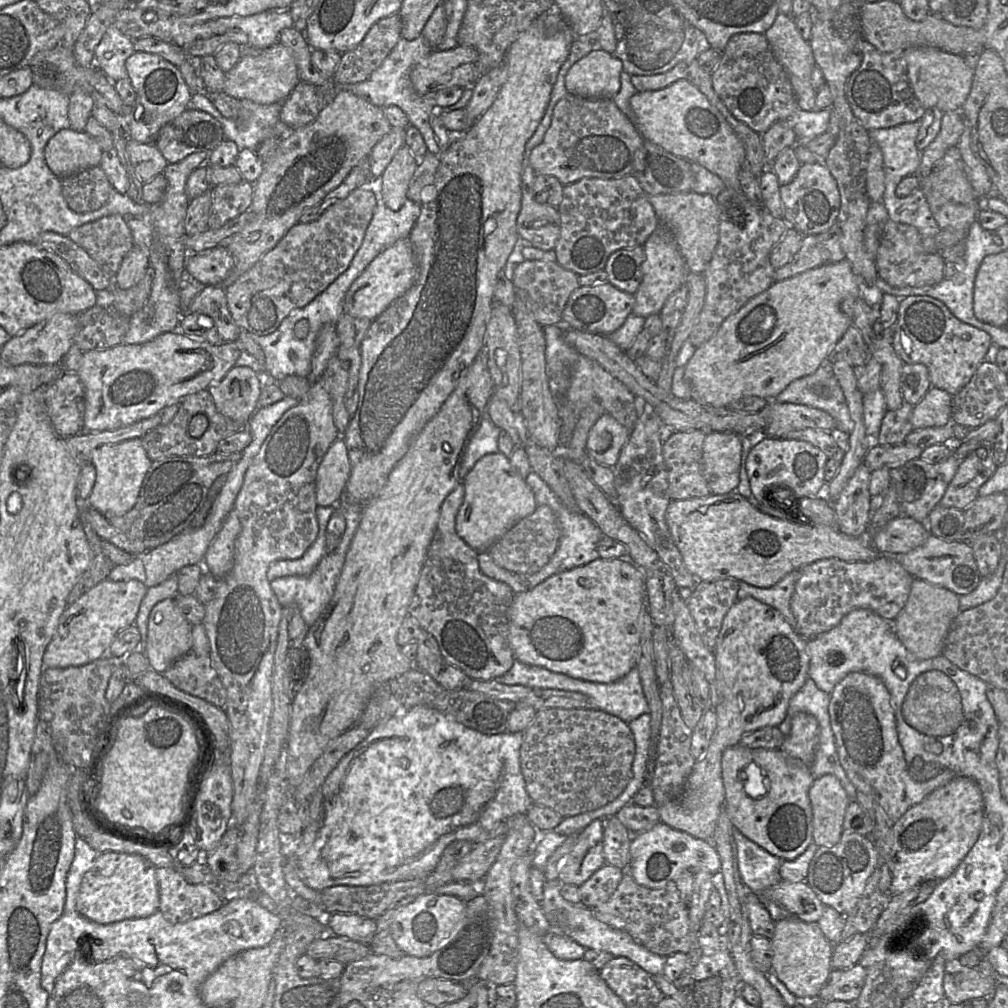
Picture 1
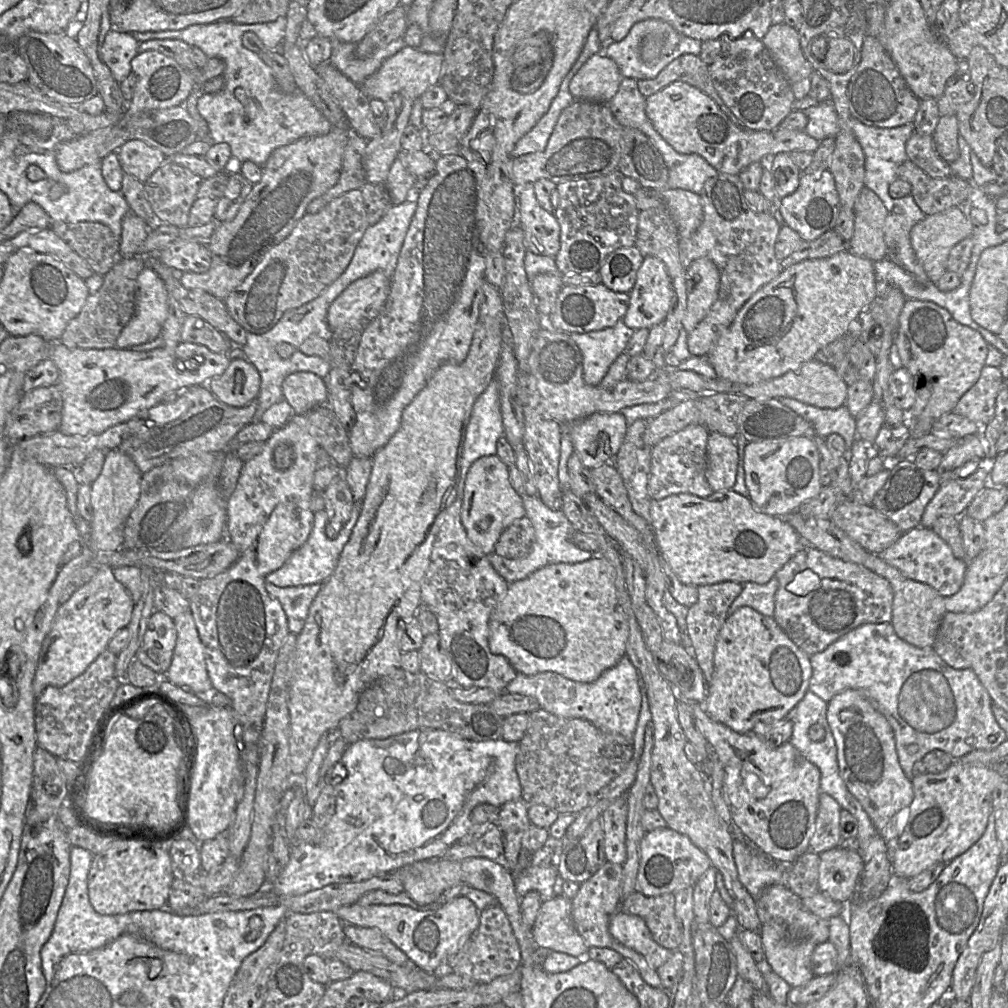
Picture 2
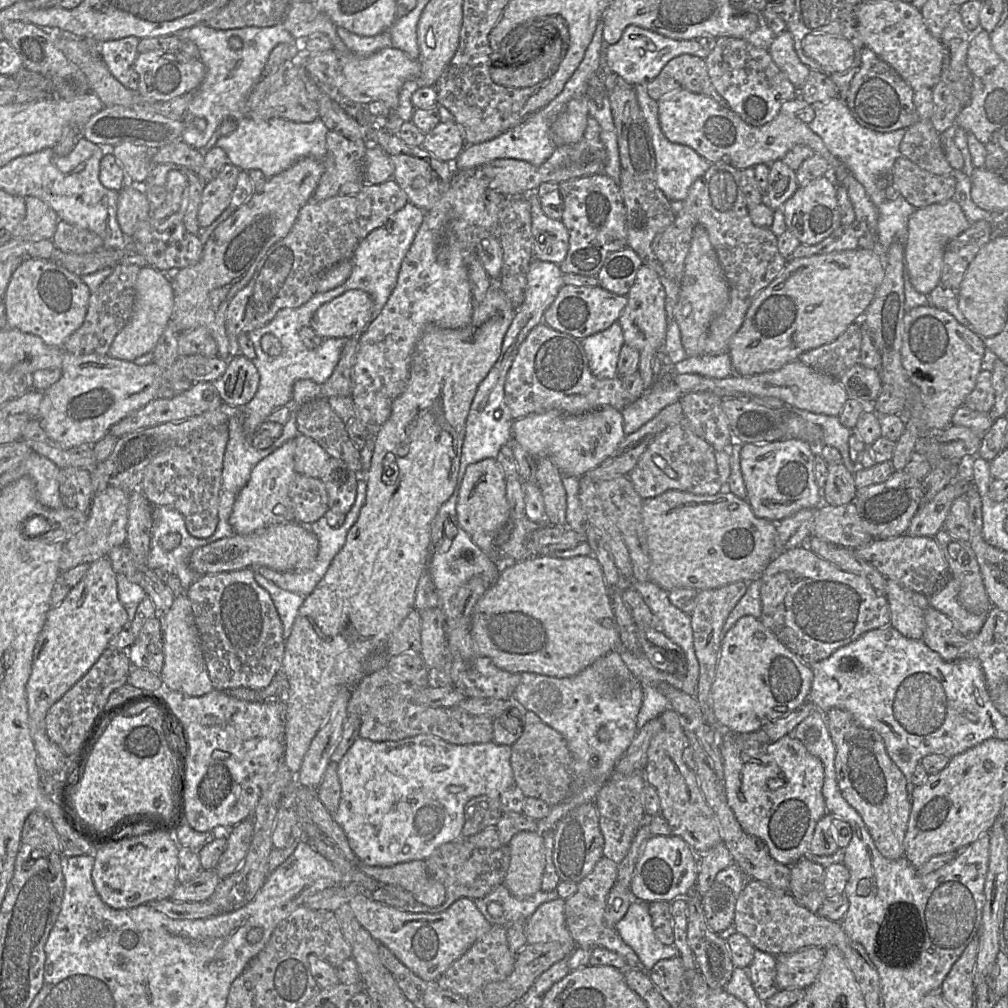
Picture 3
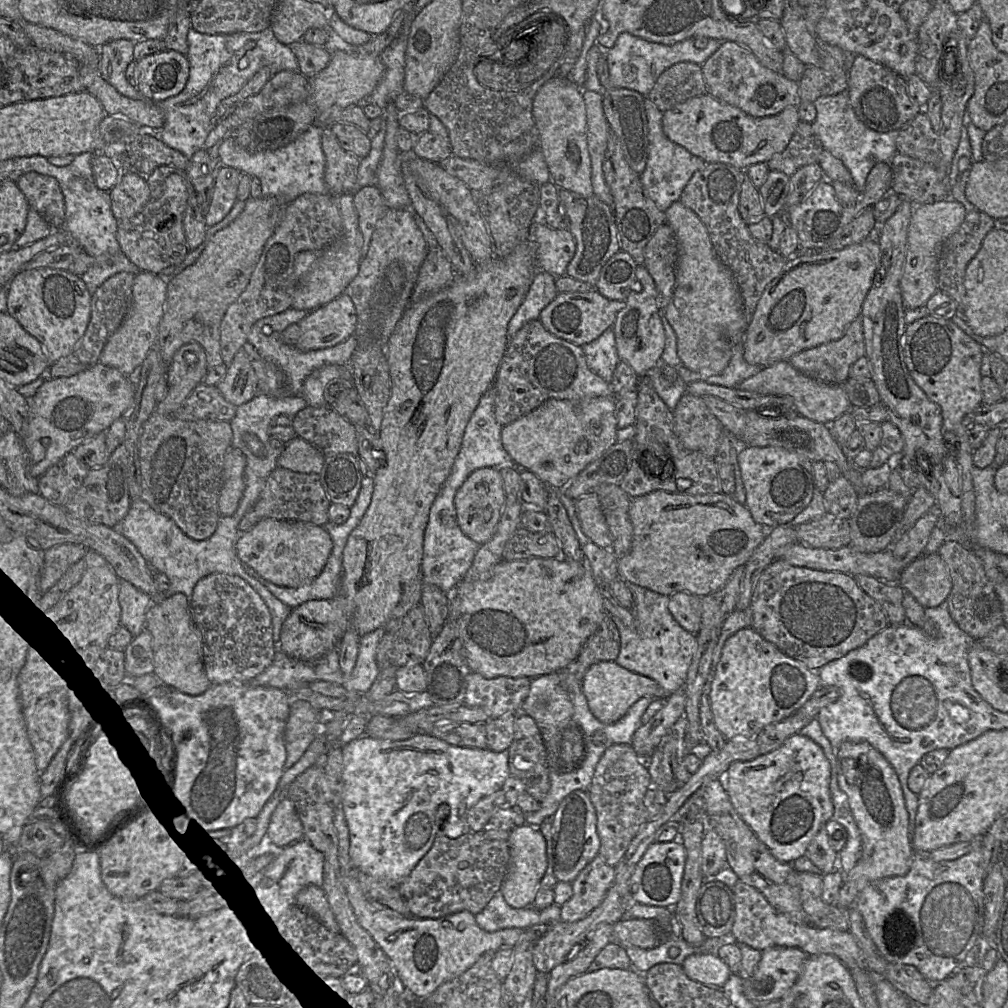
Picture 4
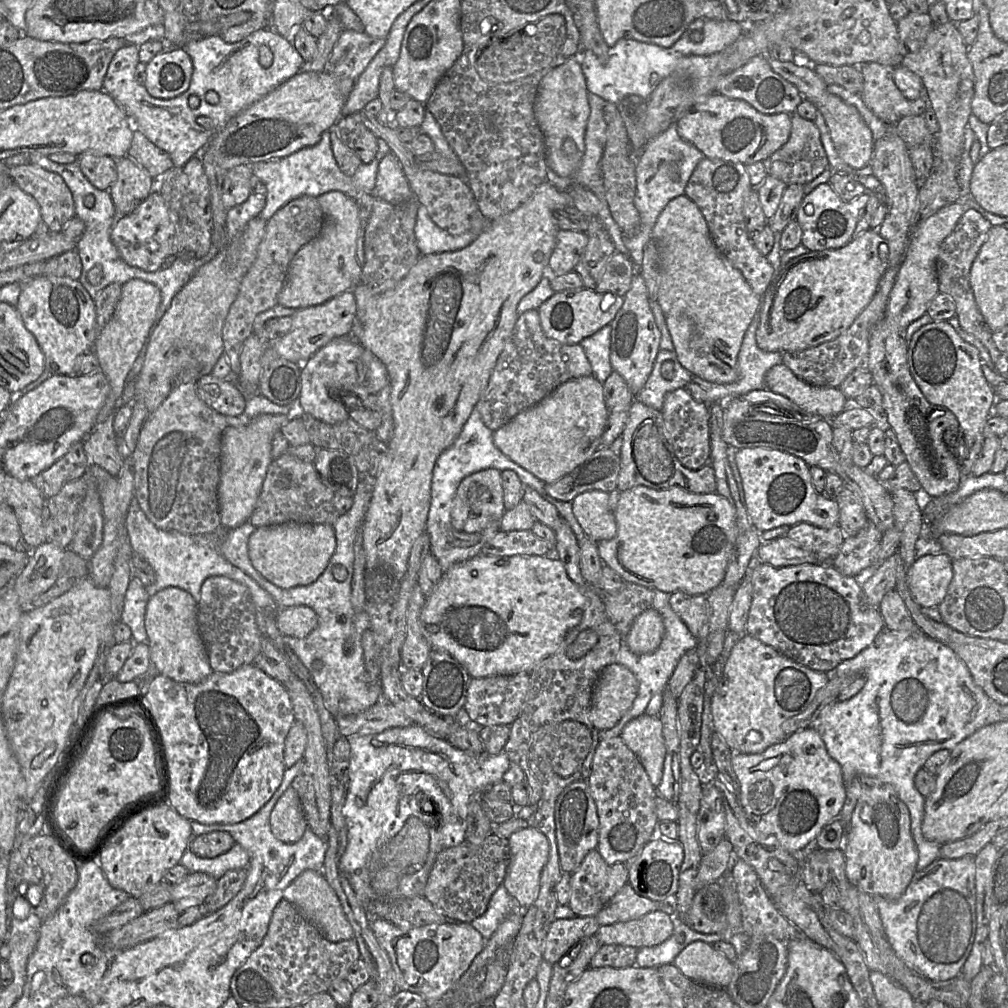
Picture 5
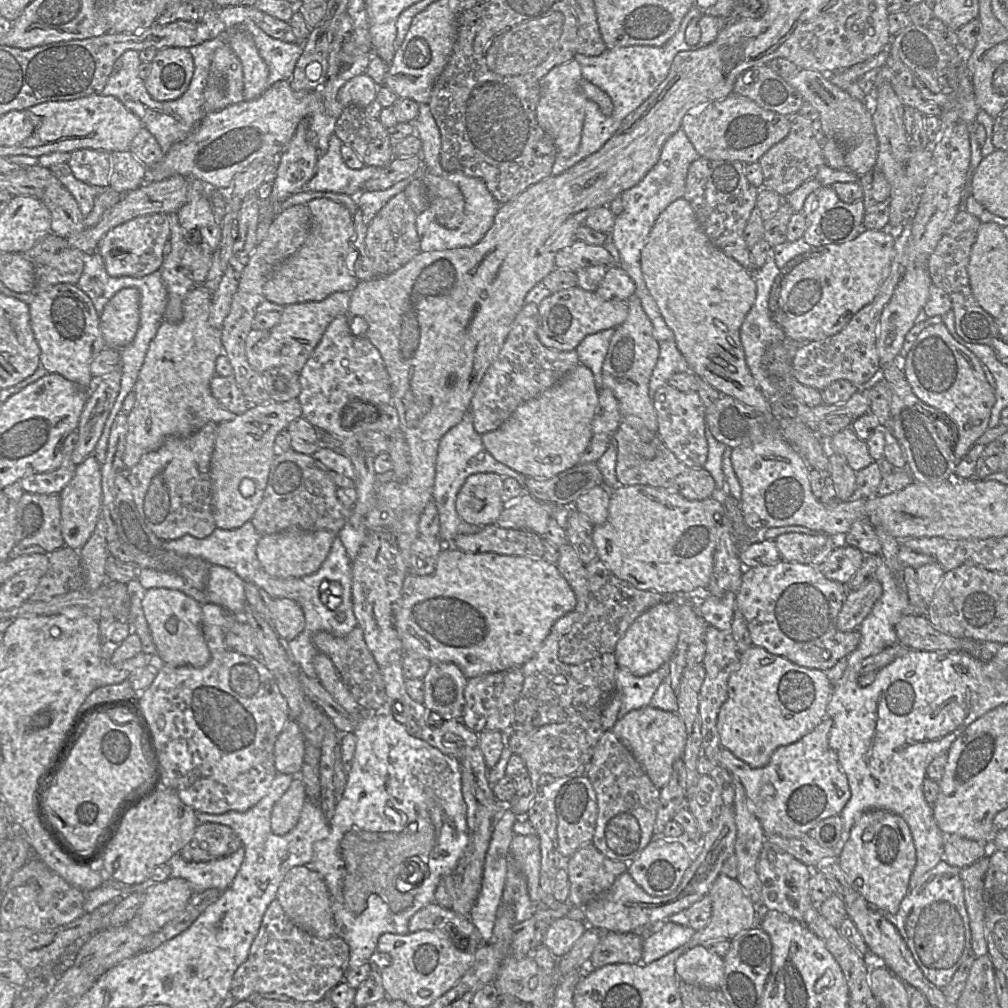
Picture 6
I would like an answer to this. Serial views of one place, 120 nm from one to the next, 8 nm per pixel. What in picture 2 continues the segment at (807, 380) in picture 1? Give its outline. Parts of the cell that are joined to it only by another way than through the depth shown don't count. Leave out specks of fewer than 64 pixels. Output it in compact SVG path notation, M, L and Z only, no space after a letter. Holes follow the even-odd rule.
M780 397L778 401L784 406L807 420L813 427L813 436L826 438L830 434L839 434L845 441L845 452L849 463L849 451L857 436L856 418L853 417L847 406L836 409L818 408L804 404L792 398Z

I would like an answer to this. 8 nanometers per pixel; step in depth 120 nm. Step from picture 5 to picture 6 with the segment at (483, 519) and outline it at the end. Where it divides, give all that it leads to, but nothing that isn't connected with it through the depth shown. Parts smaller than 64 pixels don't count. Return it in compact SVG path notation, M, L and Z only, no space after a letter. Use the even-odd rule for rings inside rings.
M486 472L470 475L456 498L458 515L468 524L486 526L496 524L504 503L502 502L503 477Z

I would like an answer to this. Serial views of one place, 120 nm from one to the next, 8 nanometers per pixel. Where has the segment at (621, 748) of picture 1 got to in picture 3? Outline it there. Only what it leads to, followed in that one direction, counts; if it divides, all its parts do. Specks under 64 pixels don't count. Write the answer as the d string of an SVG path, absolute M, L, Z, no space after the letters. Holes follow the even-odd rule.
M524 711L524 728L520 738L511 746L511 766L517 785L525 797L534 797L545 801L548 805L557 805L584 788L584 778L572 771L572 759L566 739L558 731L547 725L532 711Z

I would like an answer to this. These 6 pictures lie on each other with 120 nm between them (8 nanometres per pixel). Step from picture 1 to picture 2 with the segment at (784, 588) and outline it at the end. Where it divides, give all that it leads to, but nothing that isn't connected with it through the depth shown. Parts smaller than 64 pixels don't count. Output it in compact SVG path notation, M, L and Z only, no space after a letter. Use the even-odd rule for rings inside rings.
M773 577L768 583L760 585L753 582L743 584L740 595L734 600L728 610L728 616L740 607L751 607L764 616L774 614L774 596L778 589L778 580Z

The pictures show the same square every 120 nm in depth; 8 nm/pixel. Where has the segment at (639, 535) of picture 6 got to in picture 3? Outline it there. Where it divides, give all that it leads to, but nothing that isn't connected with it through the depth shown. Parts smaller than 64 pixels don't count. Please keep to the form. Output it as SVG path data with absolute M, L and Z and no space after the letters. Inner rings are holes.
M728 489L714 495L668 490L658 496L643 499L642 519L651 558L649 581L667 592L680 588L710 590L739 581L760 579L765 568L776 556L777 524L757 518L747 500L738 498Z

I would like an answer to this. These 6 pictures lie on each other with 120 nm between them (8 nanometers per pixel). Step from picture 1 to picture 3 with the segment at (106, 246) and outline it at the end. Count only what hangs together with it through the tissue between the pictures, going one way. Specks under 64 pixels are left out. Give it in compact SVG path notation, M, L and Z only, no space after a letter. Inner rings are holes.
M59 220L52 237L55 247L65 253L85 254L104 247L96 233Z

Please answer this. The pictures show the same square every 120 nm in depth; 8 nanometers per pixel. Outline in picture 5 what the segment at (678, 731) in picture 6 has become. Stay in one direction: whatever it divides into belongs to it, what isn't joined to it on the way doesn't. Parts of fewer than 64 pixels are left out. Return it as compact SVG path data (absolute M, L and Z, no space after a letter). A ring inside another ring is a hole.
M615 662L606 666L593 687L590 720L598 730L613 728L631 708L639 689L634 673ZM646 713L630 720L620 737L638 757L652 785L657 788L662 780L666 746L659 716Z

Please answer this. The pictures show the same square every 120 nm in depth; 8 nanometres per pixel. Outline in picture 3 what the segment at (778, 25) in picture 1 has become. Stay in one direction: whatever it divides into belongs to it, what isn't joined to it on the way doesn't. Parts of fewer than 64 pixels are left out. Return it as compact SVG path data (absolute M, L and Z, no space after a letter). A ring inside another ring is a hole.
M786 29L776 35L768 50L774 63L794 87L800 90L811 70L799 59L791 33Z

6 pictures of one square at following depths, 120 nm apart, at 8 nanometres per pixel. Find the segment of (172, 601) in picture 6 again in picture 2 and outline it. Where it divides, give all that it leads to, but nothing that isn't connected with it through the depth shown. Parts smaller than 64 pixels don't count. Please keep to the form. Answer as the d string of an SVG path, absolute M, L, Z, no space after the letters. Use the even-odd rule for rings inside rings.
M191 610L174 619L177 640L171 665L165 676L167 680L195 694L208 694L213 688L210 681L204 646L194 622Z

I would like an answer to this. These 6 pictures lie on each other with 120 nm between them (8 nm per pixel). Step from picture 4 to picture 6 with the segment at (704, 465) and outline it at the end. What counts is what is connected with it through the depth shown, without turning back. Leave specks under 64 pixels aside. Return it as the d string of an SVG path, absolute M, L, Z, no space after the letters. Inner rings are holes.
M633 415L624 416L613 435L617 446L616 475L619 485L648 485L674 491L692 501L716 496L715 481L710 473L702 468L686 466L666 447L656 432L651 432L643 421Z

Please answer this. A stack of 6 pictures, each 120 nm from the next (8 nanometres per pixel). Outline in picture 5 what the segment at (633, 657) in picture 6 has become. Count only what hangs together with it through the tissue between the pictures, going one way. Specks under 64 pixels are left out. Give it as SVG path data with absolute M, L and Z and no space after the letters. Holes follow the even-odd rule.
M648 608L634 620L625 641L633 653L640 655L655 651L663 635L664 624L661 615L655 609Z

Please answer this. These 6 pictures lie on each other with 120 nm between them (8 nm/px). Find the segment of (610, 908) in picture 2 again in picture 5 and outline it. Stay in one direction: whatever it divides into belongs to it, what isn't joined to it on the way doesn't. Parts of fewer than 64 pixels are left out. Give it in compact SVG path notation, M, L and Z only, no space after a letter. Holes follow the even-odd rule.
M597 849L591 850L583 859L580 866L570 874L571 895L567 904L578 917L593 916L602 910L610 900L620 891L620 889L628 882L628 864L615 863L608 864L598 852Z

